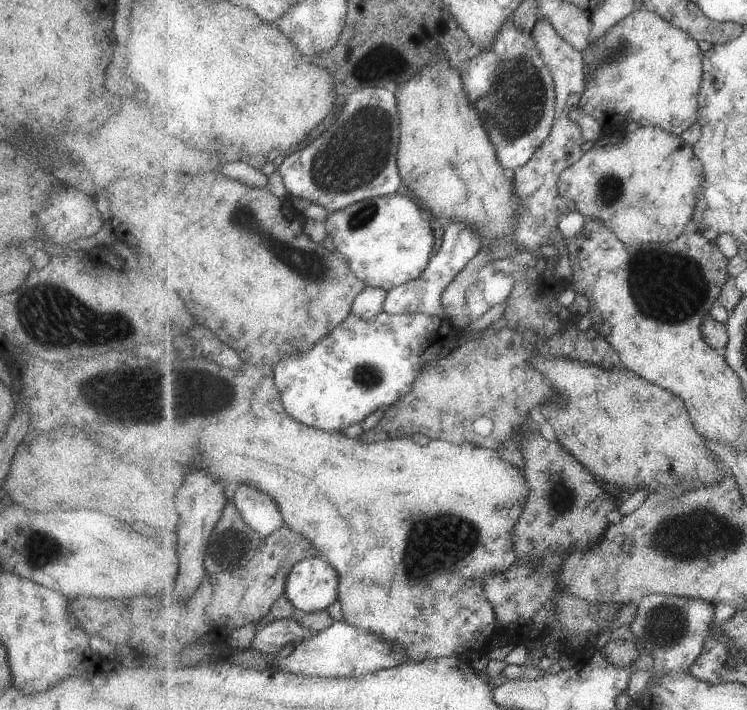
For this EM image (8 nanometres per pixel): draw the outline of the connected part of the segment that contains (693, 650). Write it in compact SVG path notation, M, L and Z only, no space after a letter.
M651 594L641 602L639 614L633 620L633 630L639 636L637 643L640 648L655 658L652 678L691 668L693 662L701 656L701 650L714 624L715 607L715 602L671 594Z

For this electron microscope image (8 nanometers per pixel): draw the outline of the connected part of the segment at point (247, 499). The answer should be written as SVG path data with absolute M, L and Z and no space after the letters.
M239 484L231 492L239 514L261 539L285 526L275 502L267 494L253 488L253 484Z

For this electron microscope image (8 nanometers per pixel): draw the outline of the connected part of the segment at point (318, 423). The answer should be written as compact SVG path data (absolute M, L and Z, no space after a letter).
M383 311L371 320L351 313L347 320L343 320L311 350L287 354L277 362L275 382L281 390L288 414L302 424L324 431L342 431L354 424L361 424L379 409L388 409L413 390L417 378L423 374L423 368L435 360L442 341L450 337L449 332L453 334L450 326L446 316L427 316L419 312L393 316Z

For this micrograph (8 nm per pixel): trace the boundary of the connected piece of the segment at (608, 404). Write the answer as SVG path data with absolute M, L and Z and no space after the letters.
M549 356L549 360L545 362L533 360L533 366L549 376L549 380L553 382L553 388L557 388L563 394L565 404L569 402L573 404L573 406L565 406L565 408L571 408L569 416L567 416L567 410L543 408L545 416L557 430L559 442L567 446L571 454L583 460L583 464L601 482L611 482L614 487L619 487L623 491L634 490L632 494L651 490L653 493L666 495L681 492L682 489L701 488L709 483L717 484L727 476L727 471L719 468L722 463L719 456L707 446L706 436L695 426L687 404L673 391L652 383L631 369L607 370L589 362L579 362L571 358Z

